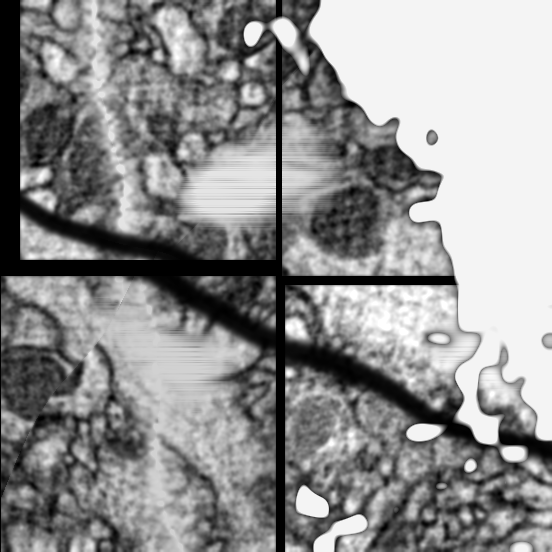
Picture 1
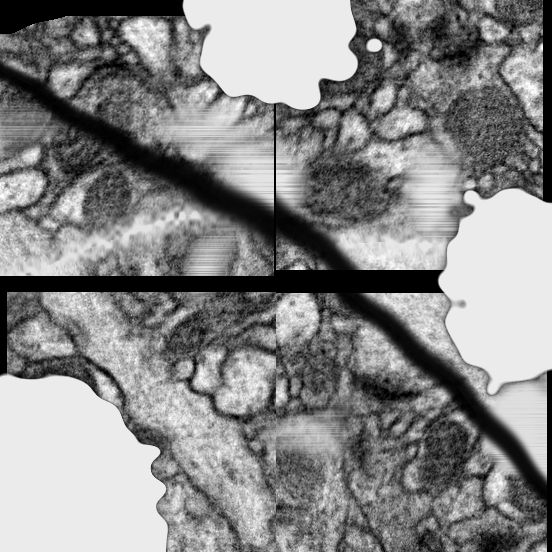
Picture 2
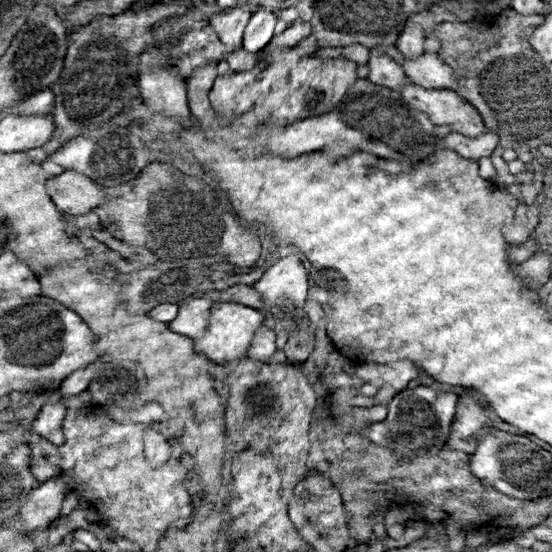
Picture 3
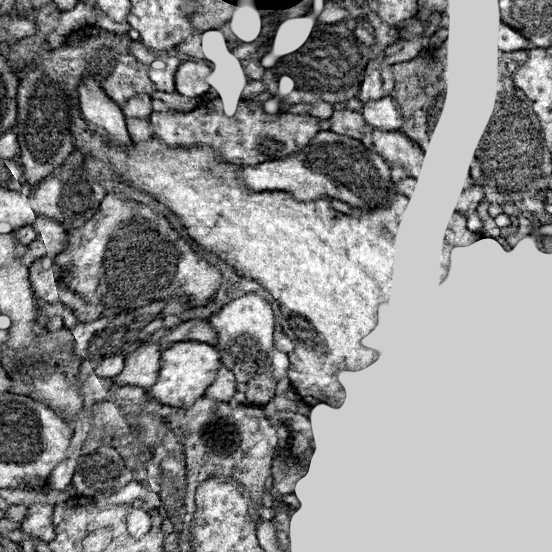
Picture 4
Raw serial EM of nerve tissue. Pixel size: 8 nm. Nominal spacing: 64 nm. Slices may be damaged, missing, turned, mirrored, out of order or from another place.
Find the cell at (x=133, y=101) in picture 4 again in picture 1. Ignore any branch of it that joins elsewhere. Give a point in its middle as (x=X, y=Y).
(x=194, y=149)

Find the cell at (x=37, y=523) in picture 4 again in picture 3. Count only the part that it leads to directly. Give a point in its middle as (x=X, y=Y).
(x=48, y=423)

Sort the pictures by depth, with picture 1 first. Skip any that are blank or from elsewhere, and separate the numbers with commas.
1, 2, 3, 4

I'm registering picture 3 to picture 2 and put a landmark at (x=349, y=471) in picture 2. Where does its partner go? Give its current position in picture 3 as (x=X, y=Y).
(x=317, y=416)

